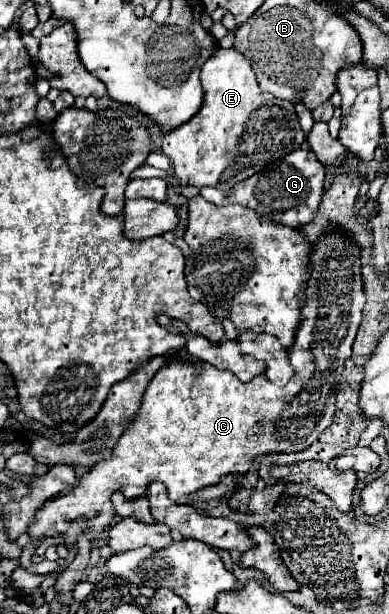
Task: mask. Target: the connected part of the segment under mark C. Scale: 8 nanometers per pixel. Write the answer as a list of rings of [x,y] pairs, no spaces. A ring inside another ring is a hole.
[[[329,232],[325,234],[315,246],[311,254],[311,278],[307,286],[307,304],[301,310],[303,322],[297,330],[295,344],[289,350],[289,362],[295,368],[295,376],[287,382],[287,386],[279,388],[273,386],[263,374],[253,378],[251,382],[243,384],[231,372],[217,370],[209,364],[201,370],[199,376],[193,372],[193,364],[185,364],[179,356],[165,364],[157,372],[157,376],[149,382],[141,408],[125,428],[119,442],[113,446],[113,454],[93,466],[75,488],[67,494],[47,500],[39,510],[33,522],[27,528],[27,534],[33,542],[43,536],[63,536],[63,544],[67,546],[69,554],[65,564],[55,572],[63,572],[69,562],[77,554],[77,540],[81,534],[91,534],[89,540],[101,538],[115,518],[115,508],[111,504],[111,494],[121,492],[127,500],[135,500],[147,494],[147,486],[155,480],[167,486],[169,498],[177,502],[181,496],[193,494],[201,488],[215,486],[227,474],[245,474],[253,458],[259,454],[279,454],[279,452],[301,452],[309,448],[317,436],[331,426],[335,414],[335,392],[341,380],[343,362],[351,356],[351,346],[357,336],[357,328],[361,322],[361,312],[365,304],[363,294],[363,280],[361,280],[361,258],[359,248],[349,240],[343,232]]]

